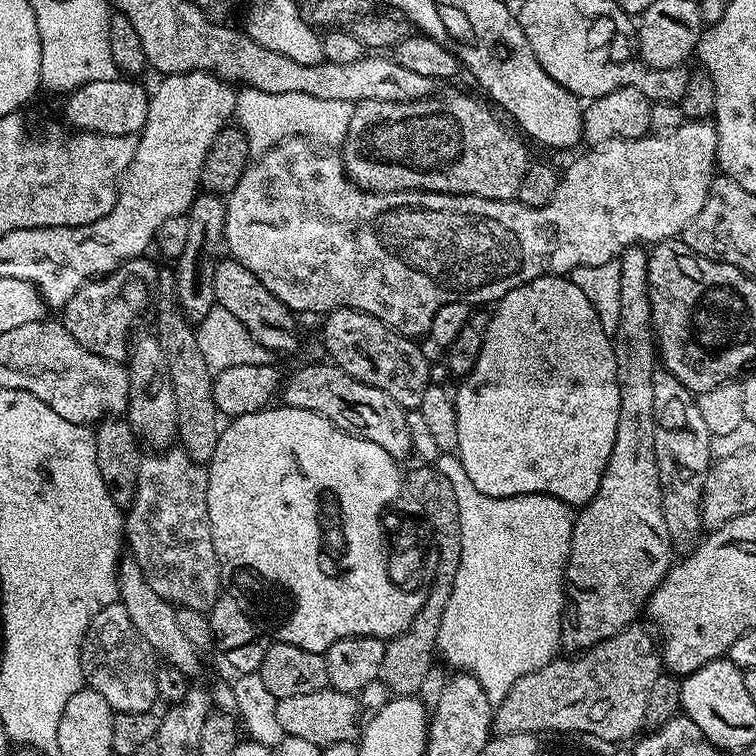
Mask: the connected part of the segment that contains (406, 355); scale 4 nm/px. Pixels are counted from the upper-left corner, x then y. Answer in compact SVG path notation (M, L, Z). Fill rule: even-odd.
M333 308L323 320L324 348L328 351L327 359L331 363L346 370L350 378L358 378L358 382L366 382L366 386L374 386L390 394L390 398L394 398L394 402L401 404L405 410L419 409L422 396L430 383L430 377L428 377L428 360L424 357L423 350L416 345L419 343L415 339L403 336L401 332L395 332L378 318L353 308Z

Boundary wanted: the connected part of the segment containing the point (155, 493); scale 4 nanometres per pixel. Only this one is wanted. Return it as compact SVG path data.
M172 446L155 454L141 455L136 493L124 518L124 534L127 547L132 547L130 556L141 567L142 574L159 598L164 598L176 608L189 607L190 610L207 613L222 595L222 562L214 550L208 521L208 470L191 460L183 448Z

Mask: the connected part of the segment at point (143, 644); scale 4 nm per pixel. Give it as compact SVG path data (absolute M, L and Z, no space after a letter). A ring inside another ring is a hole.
M120 601L103 607L90 620L80 647L80 661L85 685L101 694L115 713L149 712L156 706L158 656L134 627Z

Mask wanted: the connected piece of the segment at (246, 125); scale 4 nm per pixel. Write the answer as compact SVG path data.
M245 87L237 93L234 120L246 134L249 153L259 154L293 138L307 138L320 146L343 145L350 130L352 109L353 105L347 102L310 98L310 94L266 94Z

